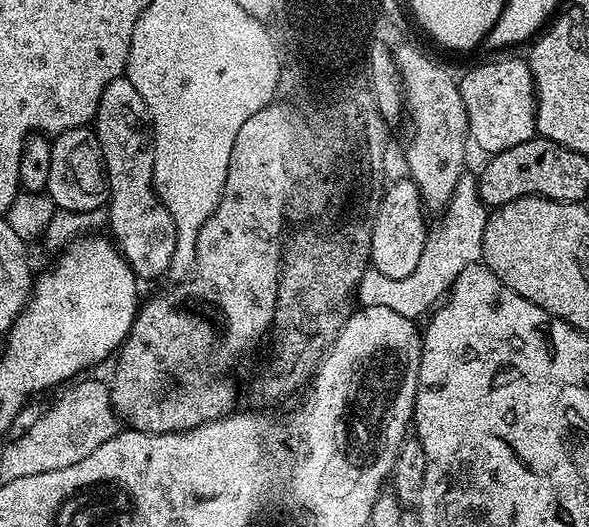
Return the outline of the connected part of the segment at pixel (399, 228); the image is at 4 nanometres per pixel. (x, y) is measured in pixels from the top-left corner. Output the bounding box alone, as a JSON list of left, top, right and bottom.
[371,179,429,279]

